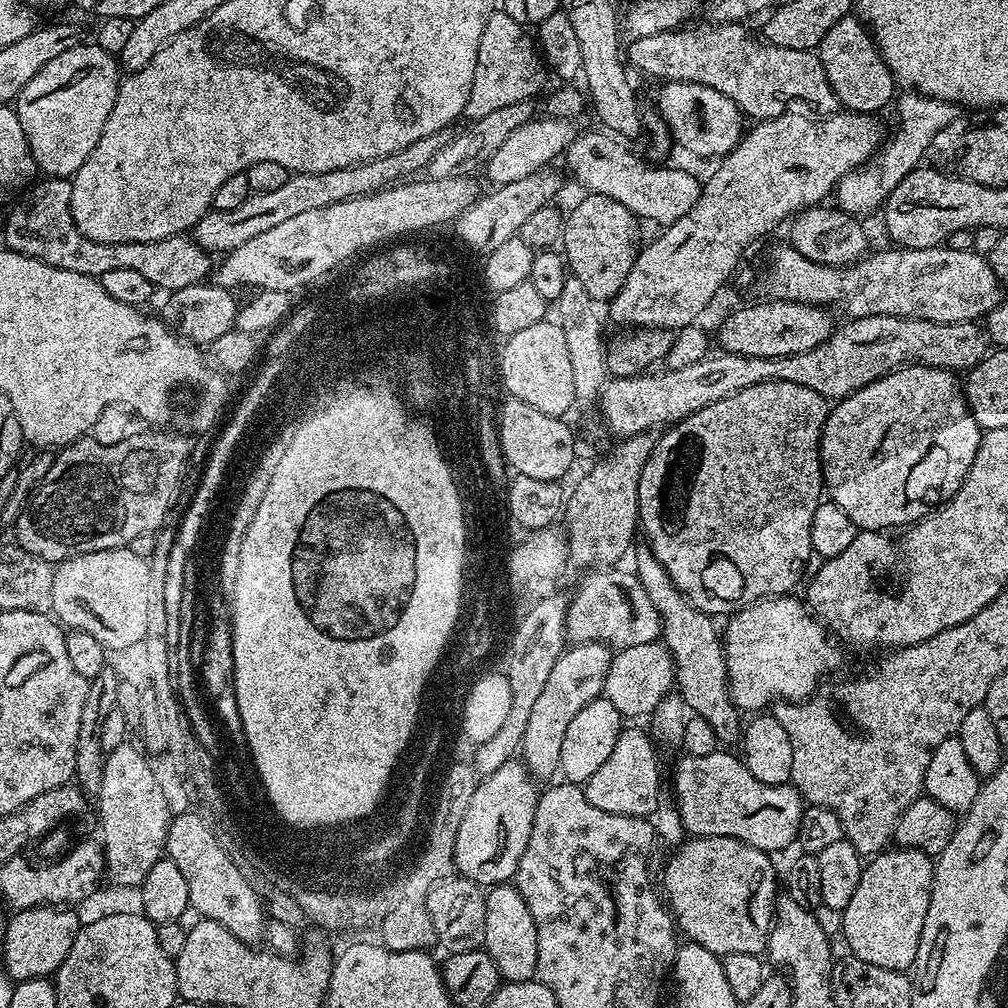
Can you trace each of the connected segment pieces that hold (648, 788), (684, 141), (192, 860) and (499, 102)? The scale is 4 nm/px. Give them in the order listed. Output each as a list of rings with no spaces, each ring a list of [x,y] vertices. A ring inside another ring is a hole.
[[[621,727],[610,756],[583,785],[588,801],[595,807],[608,812],[640,814],[648,803],[651,805],[657,799],[662,788],[660,760],[656,757],[653,737],[645,729],[644,732],[640,728]]]
[[[670,80],[659,85],[660,97],[656,104],[660,107],[659,119],[668,126],[668,131],[675,143],[696,156],[716,156],[723,158],[740,141],[742,113],[740,107],[726,94],[710,90],[701,84],[691,84],[681,80]]]
[[[184,810],[169,821],[167,842],[165,844],[165,853],[172,860],[178,870],[182,873],[182,878],[186,881],[189,891],[189,907],[201,919],[218,921],[230,930],[235,937],[239,938],[244,944],[253,946],[259,945],[264,934],[264,920],[266,921],[266,910],[263,901],[257,898],[256,891],[250,886],[248,880],[244,878],[240,868],[232,860],[227,847],[216,838],[215,834],[208,828],[203,818],[192,813],[192,810]]]
[[[502,8],[492,12],[487,19],[479,43],[470,98],[464,107],[463,117],[467,121],[481,120],[506,106],[531,101],[543,88],[548,70],[533,37],[531,40],[527,32],[525,25],[511,18]]]

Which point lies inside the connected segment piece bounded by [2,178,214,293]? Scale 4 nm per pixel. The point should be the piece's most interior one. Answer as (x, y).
(41, 226)

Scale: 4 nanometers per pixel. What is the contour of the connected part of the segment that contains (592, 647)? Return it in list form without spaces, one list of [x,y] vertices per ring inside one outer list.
[[[573,643],[560,655],[558,662],[554,662],[546,686],[542,686],[542,694],[534,701],[534,710],[530,710],[526,732],[520,742],[523,767],[533,777],[557,775],[562,758],[562,734],[566,734],[566,726],[576,711],[604,692],[604,679],[613,655],[607,643]]]

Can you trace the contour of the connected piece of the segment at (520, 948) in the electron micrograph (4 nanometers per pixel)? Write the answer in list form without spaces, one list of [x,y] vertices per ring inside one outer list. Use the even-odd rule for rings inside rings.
[[[511,883],[489,887],[484,901],[486,934],[483,951],[494,958],[494,966],[498,966],[505,981],[522,982],[533,979],[538,962],[538,930],[534,926],[534,918],[530,918],[530,906],[526,906],[522,894]]]

